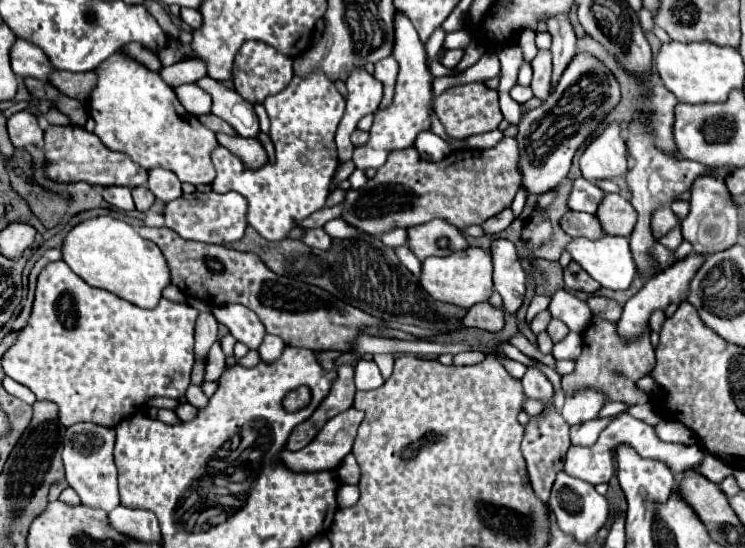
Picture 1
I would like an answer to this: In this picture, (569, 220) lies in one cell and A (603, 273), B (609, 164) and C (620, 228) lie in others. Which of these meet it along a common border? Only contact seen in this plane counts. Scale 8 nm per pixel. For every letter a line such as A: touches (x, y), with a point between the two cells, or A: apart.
A: touches (589, 238)
B: apart
C: touches (601, 224)

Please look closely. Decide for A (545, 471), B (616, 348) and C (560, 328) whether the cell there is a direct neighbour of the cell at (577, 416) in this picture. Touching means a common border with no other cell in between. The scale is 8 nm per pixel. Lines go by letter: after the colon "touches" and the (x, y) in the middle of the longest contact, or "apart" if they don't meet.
A: touches (564, 419)
B: touches (590, 387)
C: apart

